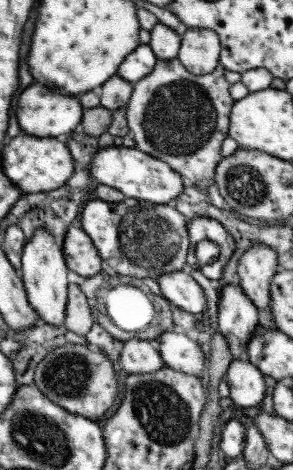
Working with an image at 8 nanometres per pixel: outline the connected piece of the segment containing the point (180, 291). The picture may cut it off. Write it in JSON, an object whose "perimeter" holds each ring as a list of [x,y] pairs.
{"perimeter":[[[187,270],[171,271],[155,277],[158,291],[170,304],[191,314],[206,311],[206,299]]]}

